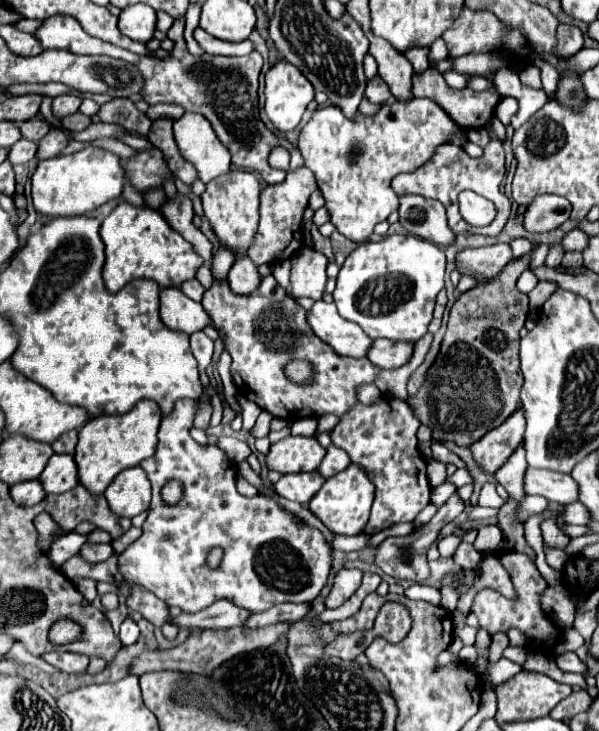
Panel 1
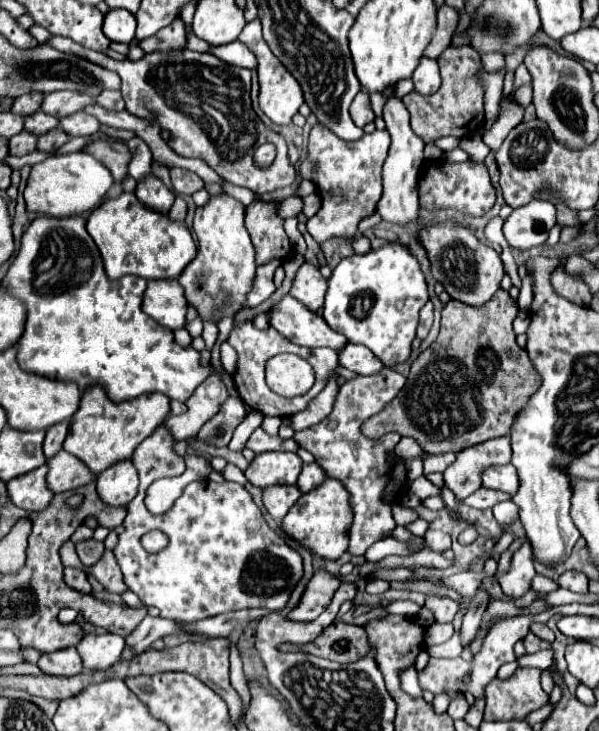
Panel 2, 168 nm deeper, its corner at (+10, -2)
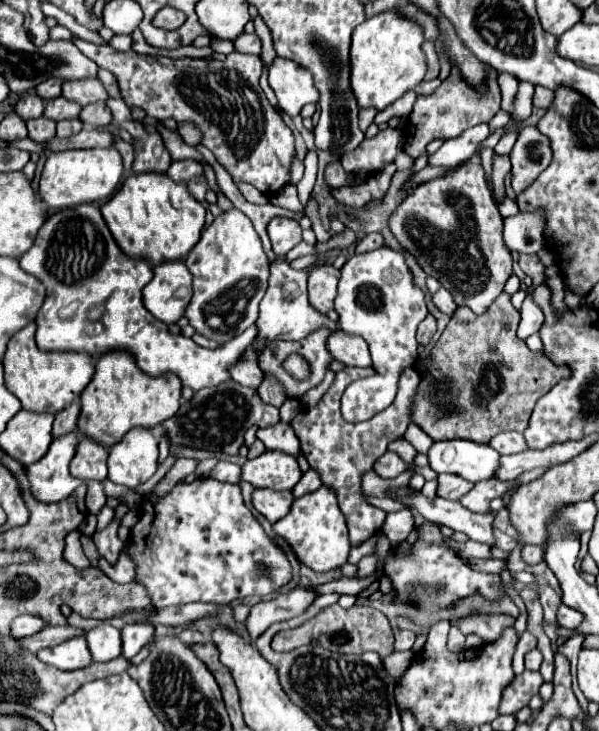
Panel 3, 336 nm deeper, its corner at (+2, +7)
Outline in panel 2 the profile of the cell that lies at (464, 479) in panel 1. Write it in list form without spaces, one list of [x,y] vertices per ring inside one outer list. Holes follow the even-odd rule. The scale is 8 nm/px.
[[[425,476],[415,478],[409,490],[411,490],[413,494],[417,494],[421,500],[425,500],[425,498],[429,498],[429,496],[439,496],[439,494],[441,494],[441,488],[435,486],[433,482],[429,482]]]

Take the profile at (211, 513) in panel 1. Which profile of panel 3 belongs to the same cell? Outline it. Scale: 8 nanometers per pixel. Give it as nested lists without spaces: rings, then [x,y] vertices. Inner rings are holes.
[[[211,477],[193,479],[191,483],[181,481],[167,497],[157,497],[155,493],[145,495],[141,517],[131,529],[129,557],[137,565],[137,583],[147,587],[153,607],[185,605],[193,601],[229,603],[249,595],[263,597],[277,593],[291,579],[291,565],[285,553],[269,541],[263,527],[243,505],[239,485],[225,485]]]

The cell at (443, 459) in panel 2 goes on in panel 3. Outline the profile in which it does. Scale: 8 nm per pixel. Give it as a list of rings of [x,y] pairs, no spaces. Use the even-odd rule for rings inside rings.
[[[459,439],[433,443],[427,457],[435,473],[453,473],[471,483],[491,479],[499,465],[499,453],[493,447]]]

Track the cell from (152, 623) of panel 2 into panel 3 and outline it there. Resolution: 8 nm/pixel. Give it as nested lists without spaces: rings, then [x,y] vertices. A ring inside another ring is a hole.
[[[139,621],[139,623],[131,623],[125,625],[121,629],[121,657],[131,659],[133,655],[137,655],[141,651],[143,645],[147,645],[147,641],[153,637],[153,627],[149,627],[147,623]]]

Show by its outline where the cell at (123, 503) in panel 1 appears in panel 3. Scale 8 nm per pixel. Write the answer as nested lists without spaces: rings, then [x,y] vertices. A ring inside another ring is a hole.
[[[131,429],[129,433],[125,433],[125,437],[113,445],[113,449],[109,449],[109,459],[107,459],[107,467],[109,467],[109,479],[117,485],[135,489],[137,485],[145,483],[149,477],[155,475],[157,471],[157,457],[159,457],[159,439],[157,435],[151,433],[153,429]]]

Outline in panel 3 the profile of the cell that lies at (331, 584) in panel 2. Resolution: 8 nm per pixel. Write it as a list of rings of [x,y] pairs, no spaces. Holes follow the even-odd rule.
[[[297,587],[297,589],[289,591],[287,595],[277,595],[277,597],[271,597],[271,599],[265,599],[265,601],[253,605],[251,613],[245,621],[251,639],[257,639],[273,623],[301,615],[307,609],[309,601],[315,599],[315,595],[317,593],[313,589]]]

